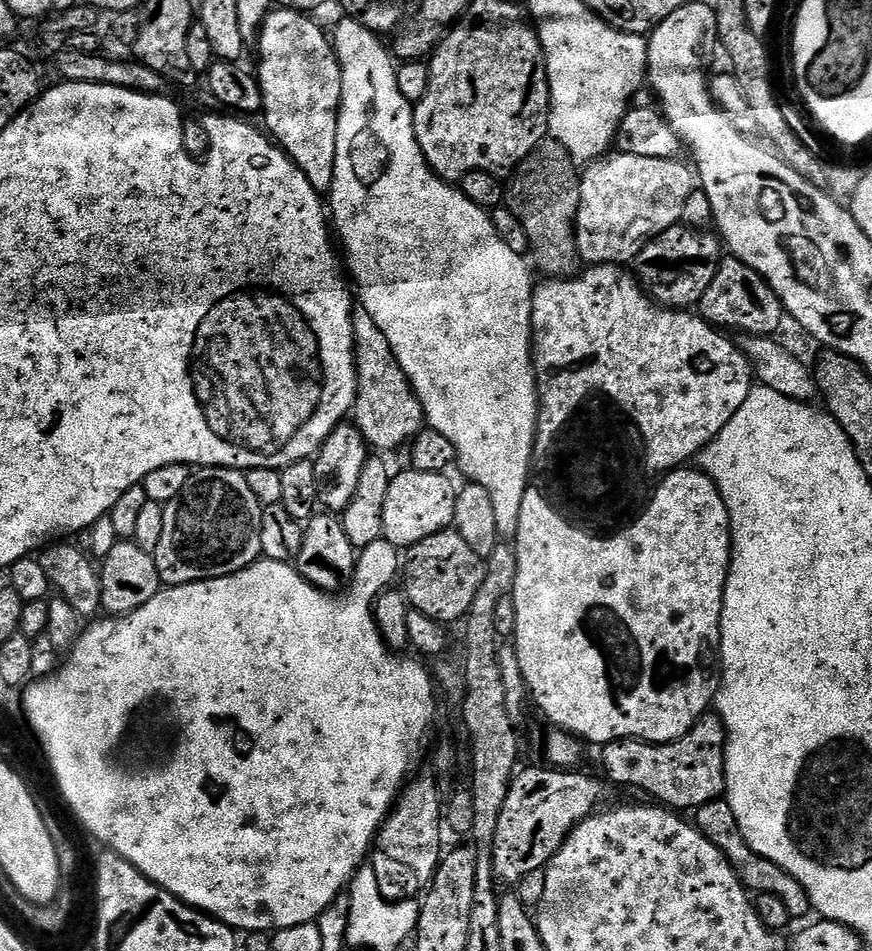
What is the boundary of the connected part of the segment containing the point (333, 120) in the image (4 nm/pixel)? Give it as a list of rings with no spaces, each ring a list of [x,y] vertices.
[[[289,6],[277,7],[269,12],[267,19],[264,20],[262,27],[259,29],[260,35],[260,64],[258,63],[258,75],[260,85],[264,91],[264,108],[268,112],[268,120],[272,123],[271,131],[278,137],[279,143],[285,151],[288,151],[293,160],[304,169],[311,177],[313,184],[322,189],[328,190],[332,187],[332,175],[336,172],[336,151],[338,150],[338,124],[340,116],[340,104],[343,102],[343,70],[341,62],[337,56],[337,49],[333,41],[328,41],[328,36],[324,33],[324,28],[316,20],[311,20],[309,13],[304,10],[297,10]]]

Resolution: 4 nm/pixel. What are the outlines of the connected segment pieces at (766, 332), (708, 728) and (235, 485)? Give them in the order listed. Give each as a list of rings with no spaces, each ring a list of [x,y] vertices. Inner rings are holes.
[[[728,258],[721,263],[714,282],[710,282],[710,290],[706,290],[700,299],[699,315],[720,330],[737,328],[740,334],[772,336],[786,321],[786,309],[780,301],[780,293],[773,290],[761,272],[748,265],[747,259],[736,259],[740,260]]]
[[[706,714],[685,736],[665,744],[652,744],[648,740],[613,740],[612,743],[603,745],[602,752],[609,781],[612,779],[616,784],[629,784],[632,788],[641,788],[642,791],[657,796],[652,798],[661,805],[671,806],[676,810],[685,810],[684,808],[699,810],[704,805],[721,799],[730,784],[728,727],[724,724],[724,717],[719,714]]]
[[[201,467],[199,471],[193,475],[192,481],[190,482],[190,486],[182,495],[180,496],[180,499],[178,501],[178,507],[176,510],[176,527],[171,529],[170,536],[172,536],[172,540],[174,543],[176,543],[176,561],[172,564],[172,572],[176,577],[174,577],[175,583],[177,584],[189,584],[190,582],[198,582],[199,580],[213,580],[215,576],[225,576],[226,574],[234,574],[238,570],[242,570],[243,568],[249,568],[251,564],[255,564],[257,560],[261,559],[265,555],[264,552],[264,504],[262,501],[260,501],[261,493],[258,491],[256,493],[256,488],[254,485],[251,484],[250,481],[248,481],[249,473],[245,471],[245,469],[242,468],[205,468]]]

